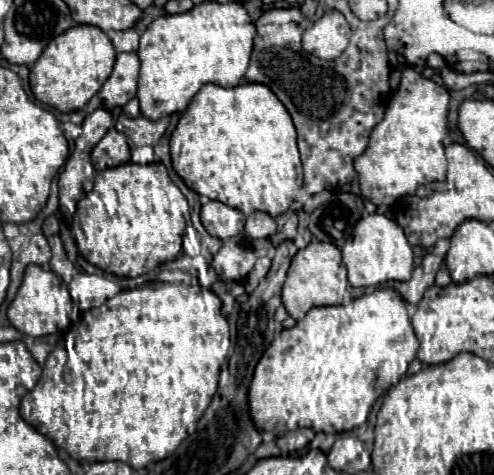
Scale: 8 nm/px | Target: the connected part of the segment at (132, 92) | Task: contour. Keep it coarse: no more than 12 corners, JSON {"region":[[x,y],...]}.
{"region":[[118,54],[102,84],[104,108],[124,106],[136,96],[140,62]]}

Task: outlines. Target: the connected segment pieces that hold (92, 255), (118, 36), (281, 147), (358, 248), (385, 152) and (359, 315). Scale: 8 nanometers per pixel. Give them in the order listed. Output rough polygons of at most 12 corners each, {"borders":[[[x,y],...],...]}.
{"borders":[[[164,164],[96,174],[70,229],[102,272],[176,260],[190,208]],[[130,30],[108,32],[116,52],[136,52],[138,34]],[[204,84],[170,138],[190,190],[288,212],[296,130],[262,84]],[[368,214],[342,246],[354,288],[410,280],[404,230]],[[396,94],[354,162],[376,206],[446,178],[450,94]],[[390,288],[310,308],[248,390],[278,436],[350,432],[418,340]]]}

